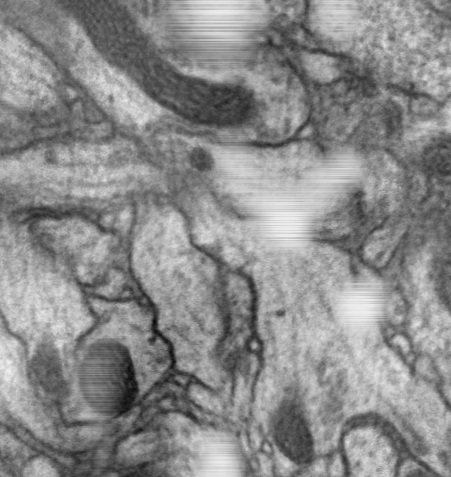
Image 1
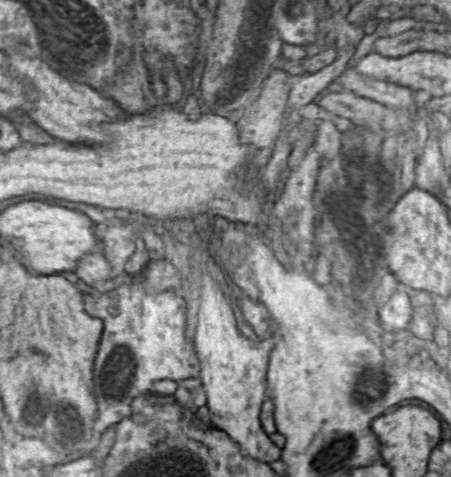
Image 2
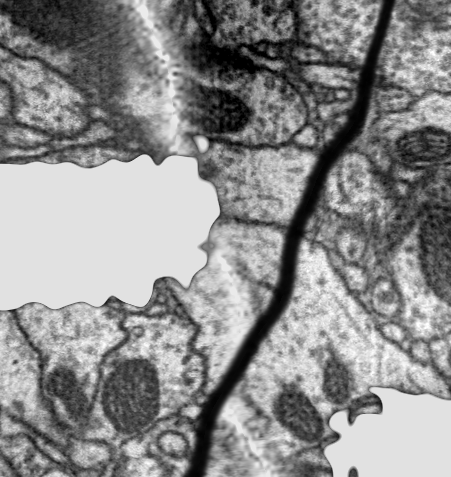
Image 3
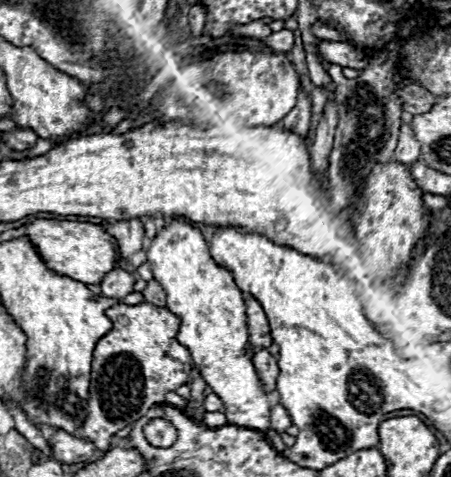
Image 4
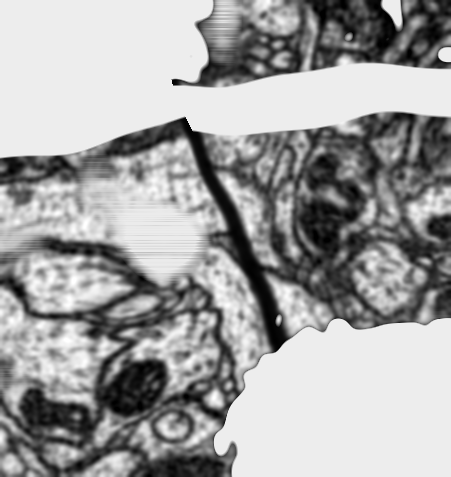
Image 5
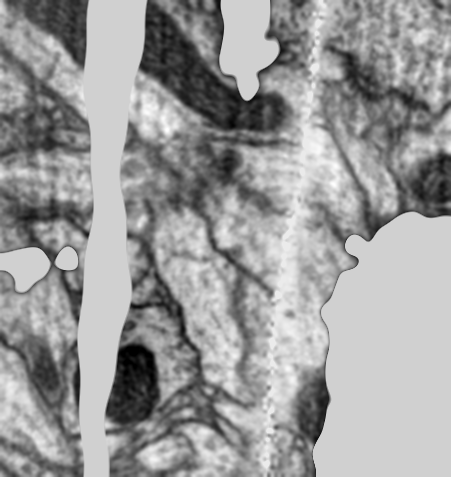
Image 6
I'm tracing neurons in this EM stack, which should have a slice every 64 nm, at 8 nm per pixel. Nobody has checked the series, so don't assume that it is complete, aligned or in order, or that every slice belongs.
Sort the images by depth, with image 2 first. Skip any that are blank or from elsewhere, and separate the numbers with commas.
2, 5, 4, 3, 1, 6

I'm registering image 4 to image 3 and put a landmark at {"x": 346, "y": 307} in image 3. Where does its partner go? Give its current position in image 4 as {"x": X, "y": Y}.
{"x": 364, "y": 333}

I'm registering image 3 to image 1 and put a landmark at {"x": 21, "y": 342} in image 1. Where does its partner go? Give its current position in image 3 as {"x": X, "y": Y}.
{"x": 41, "y": 354}

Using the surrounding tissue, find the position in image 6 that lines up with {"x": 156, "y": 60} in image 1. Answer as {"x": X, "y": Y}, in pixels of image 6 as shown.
{"x": 199, "y": 69}

